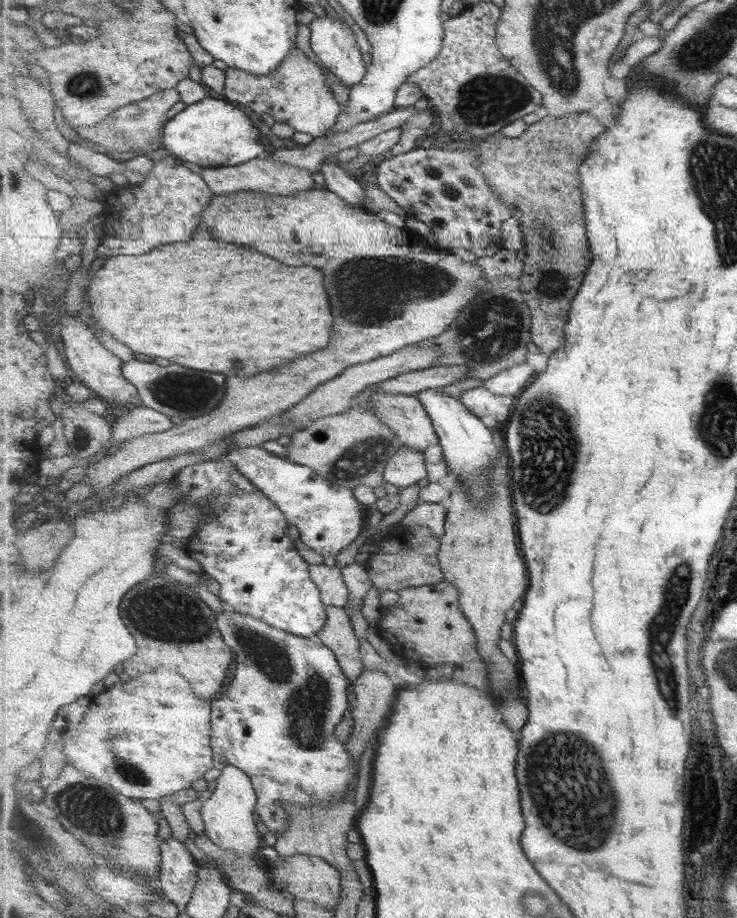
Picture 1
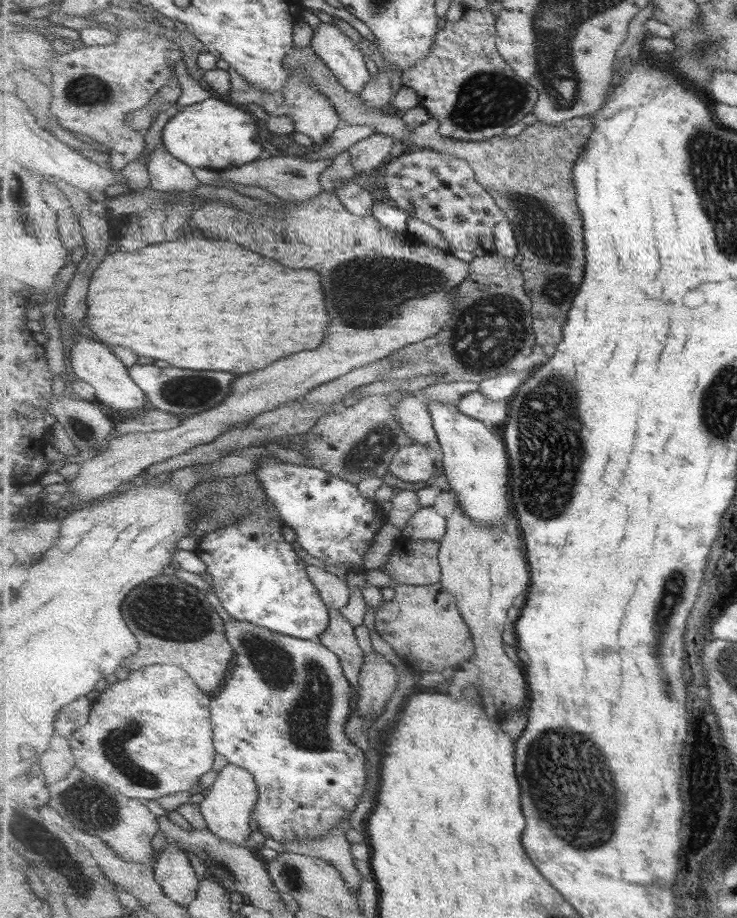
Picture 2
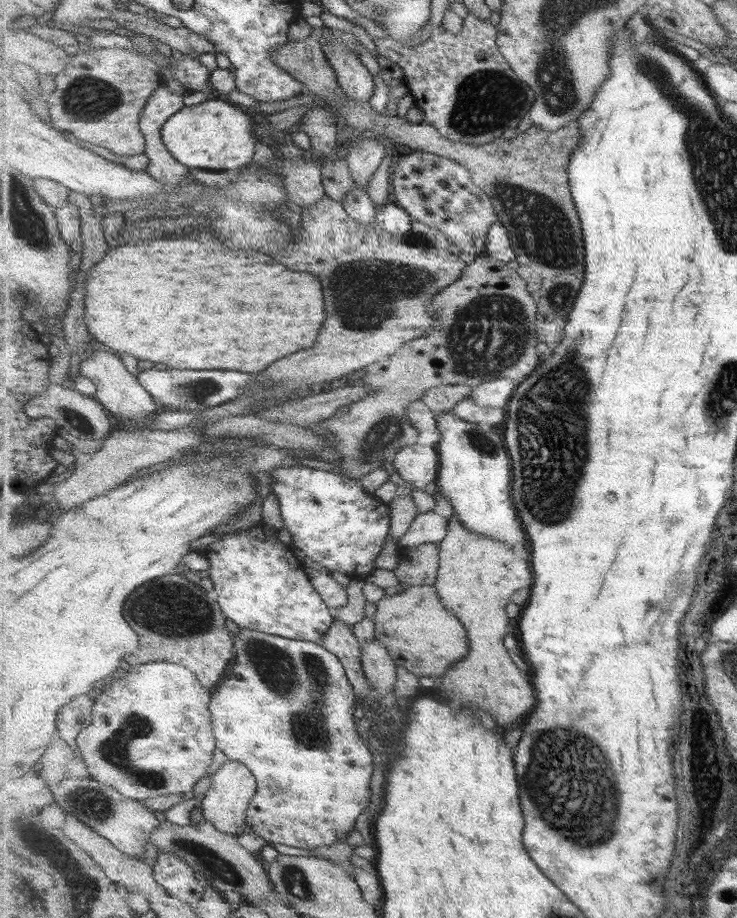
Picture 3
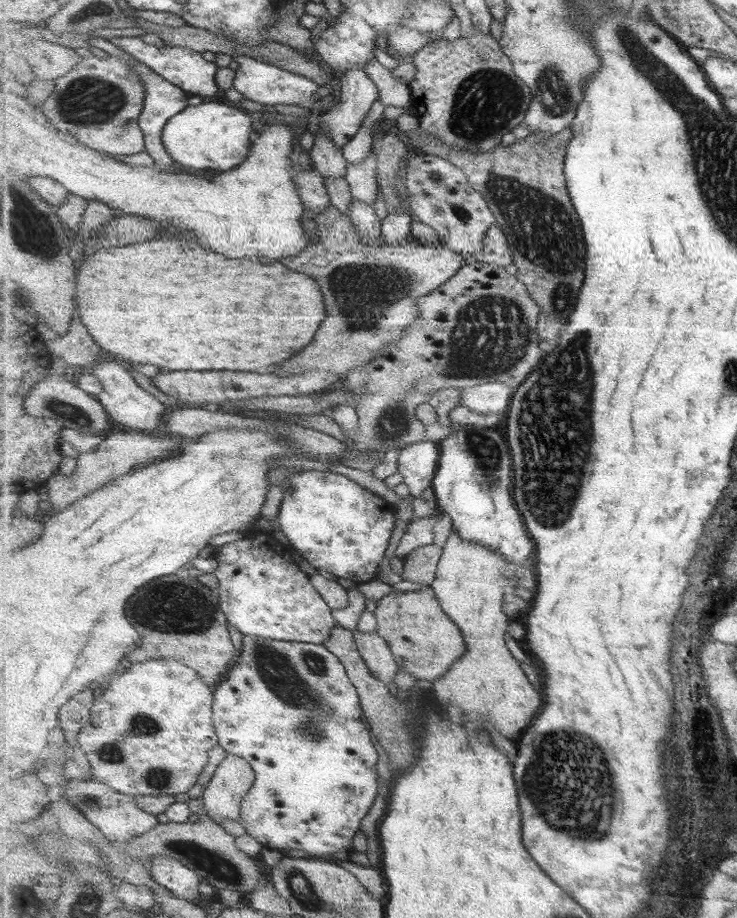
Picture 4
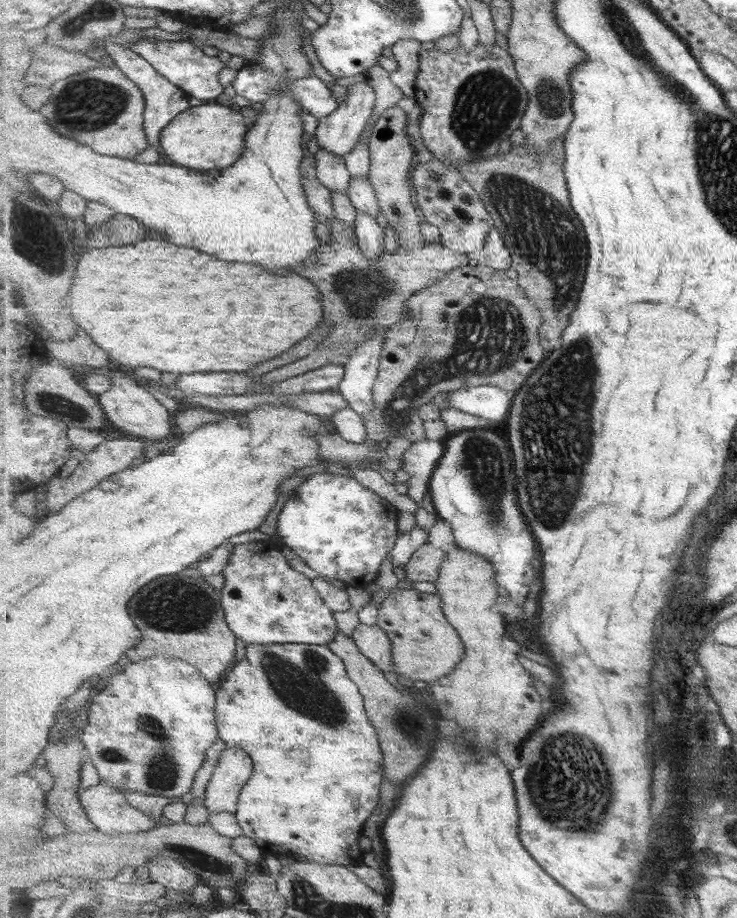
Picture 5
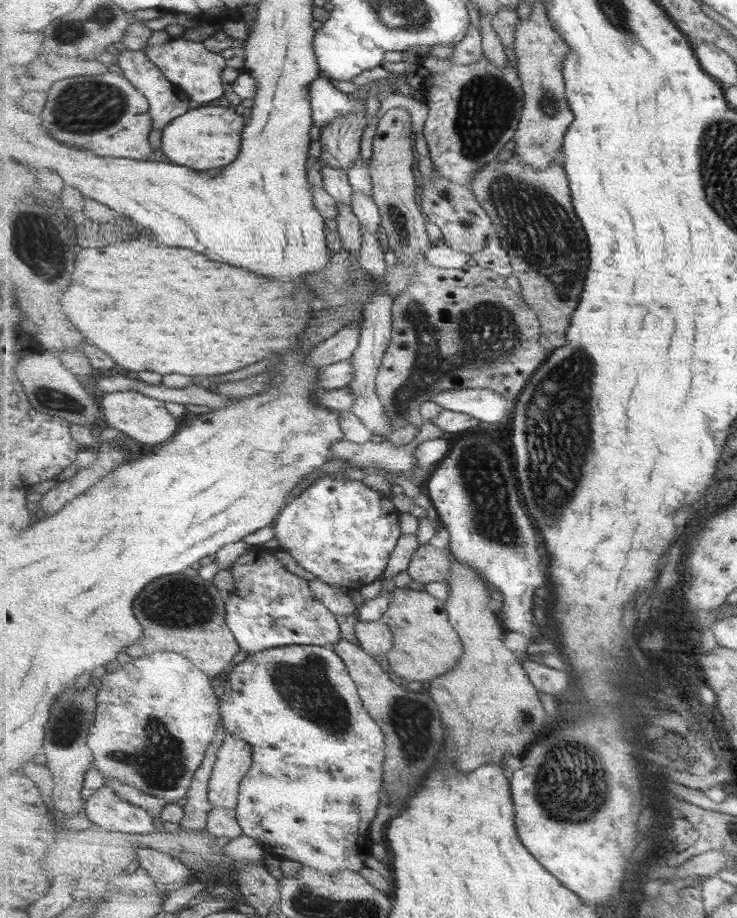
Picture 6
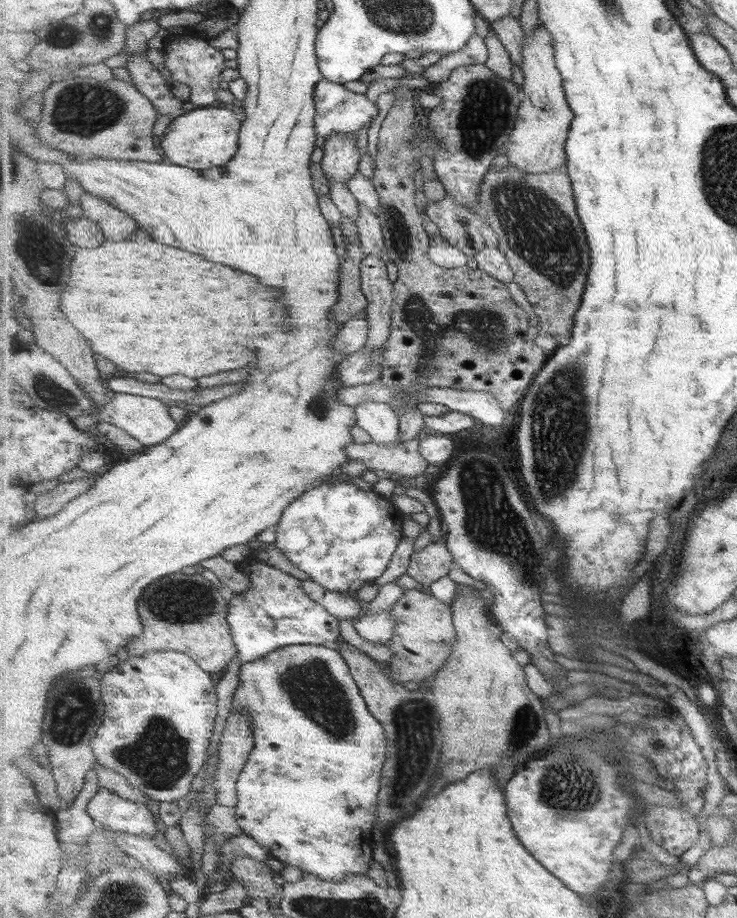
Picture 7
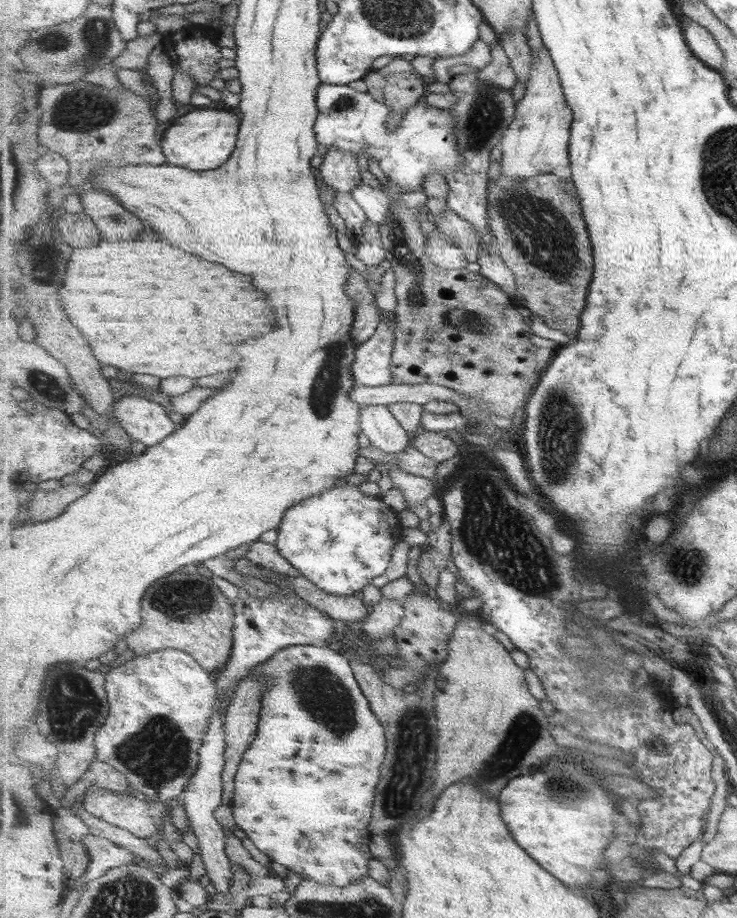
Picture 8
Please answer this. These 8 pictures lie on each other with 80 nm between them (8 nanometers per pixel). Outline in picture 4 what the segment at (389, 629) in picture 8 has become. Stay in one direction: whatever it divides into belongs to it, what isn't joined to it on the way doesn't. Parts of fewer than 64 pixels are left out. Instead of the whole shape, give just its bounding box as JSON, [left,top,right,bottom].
[354,629,400,684]

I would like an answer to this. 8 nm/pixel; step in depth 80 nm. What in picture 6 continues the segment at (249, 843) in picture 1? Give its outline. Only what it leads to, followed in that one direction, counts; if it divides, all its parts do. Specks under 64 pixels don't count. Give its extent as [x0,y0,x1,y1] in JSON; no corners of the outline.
[209,738,253,808]

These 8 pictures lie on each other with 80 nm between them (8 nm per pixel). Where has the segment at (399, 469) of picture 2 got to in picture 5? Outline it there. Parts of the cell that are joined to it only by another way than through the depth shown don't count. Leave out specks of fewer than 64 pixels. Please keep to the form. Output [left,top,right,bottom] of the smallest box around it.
[402,439,444,504]

